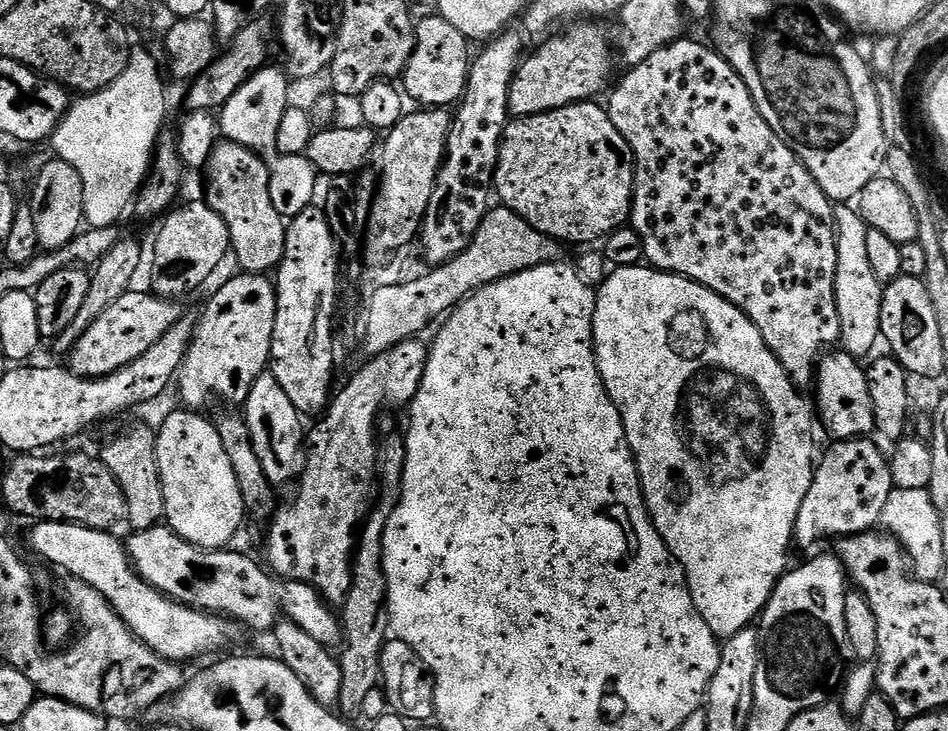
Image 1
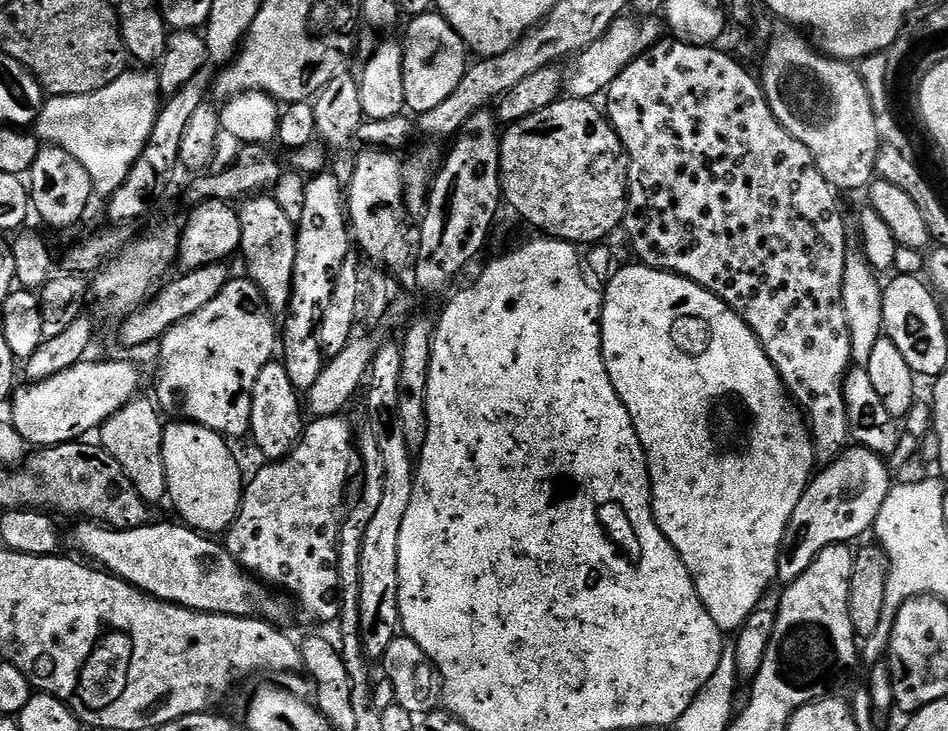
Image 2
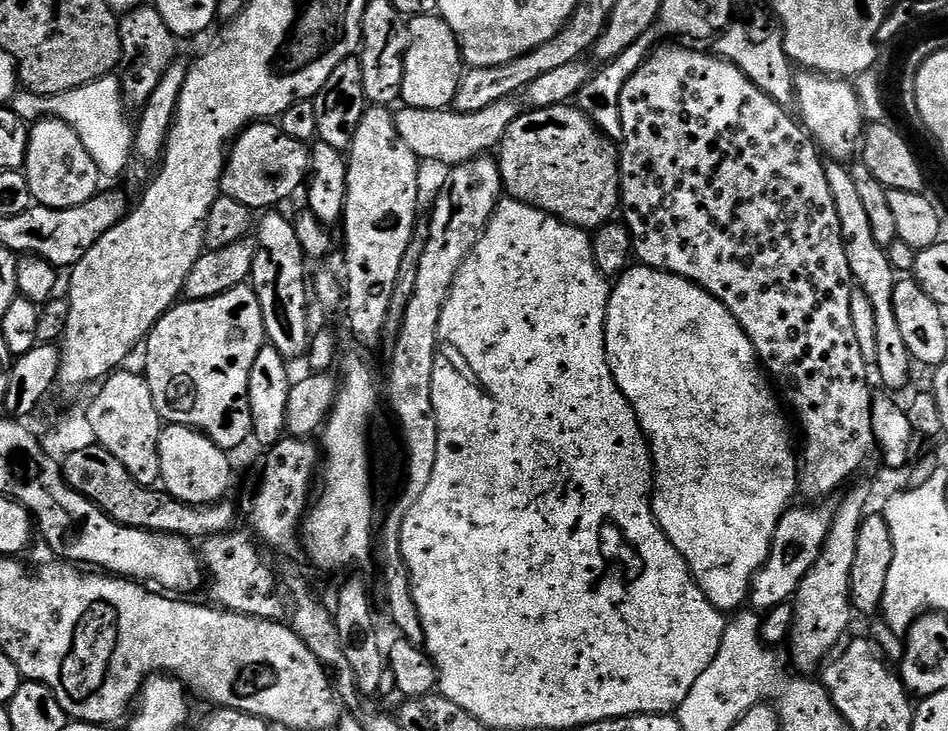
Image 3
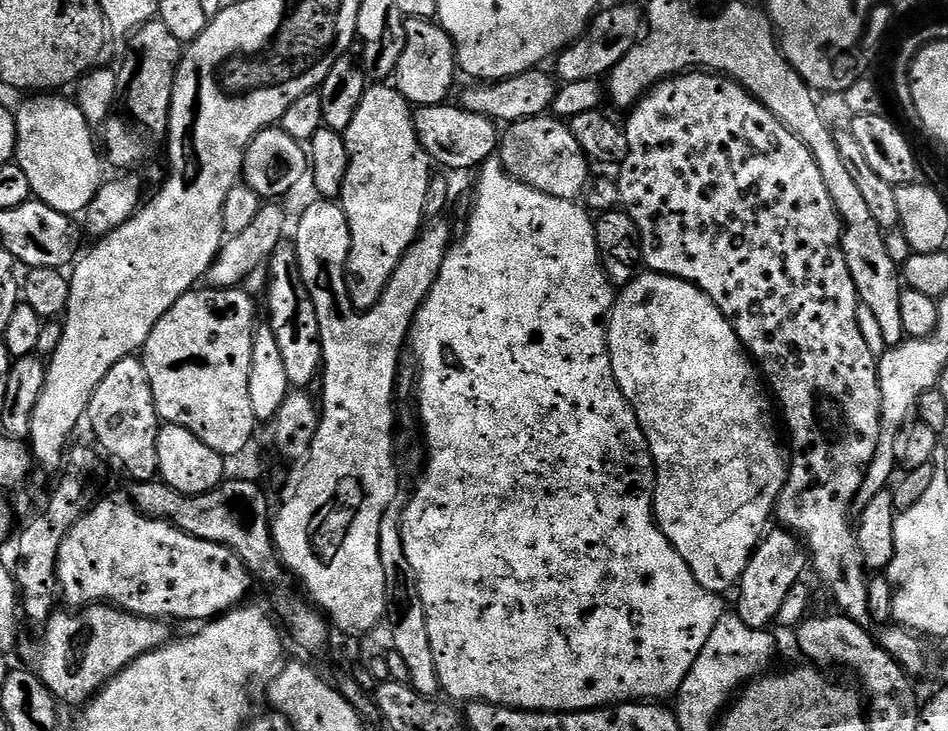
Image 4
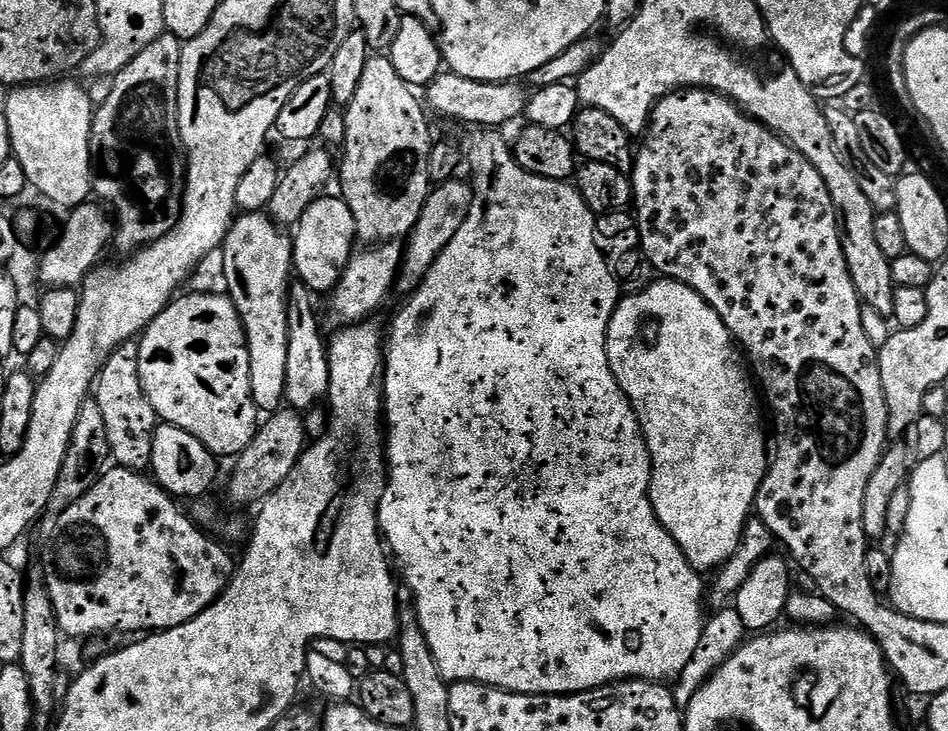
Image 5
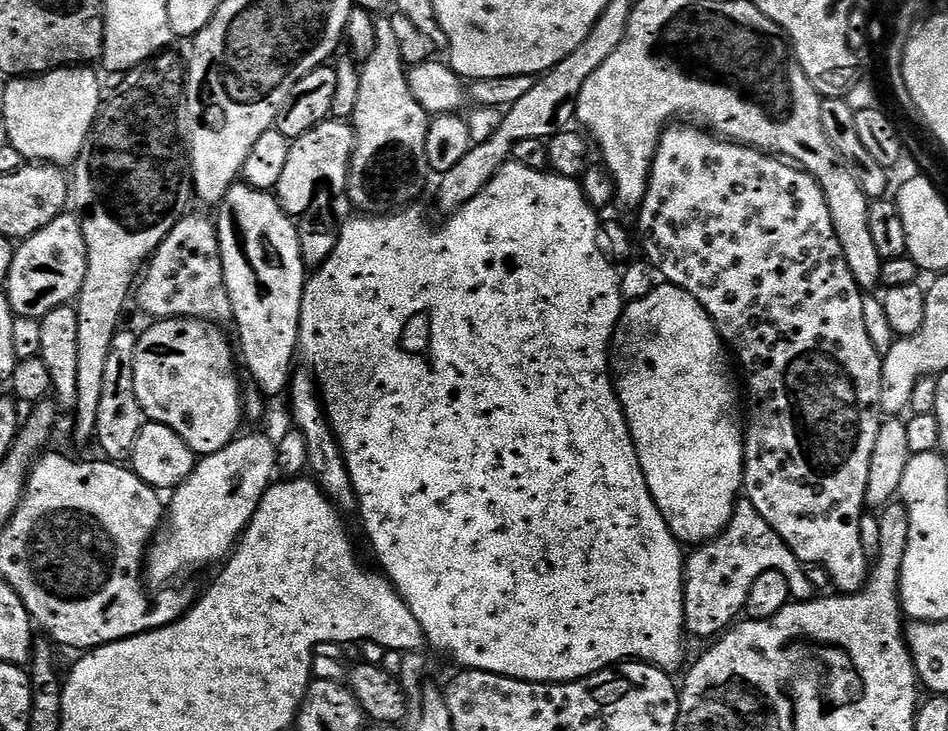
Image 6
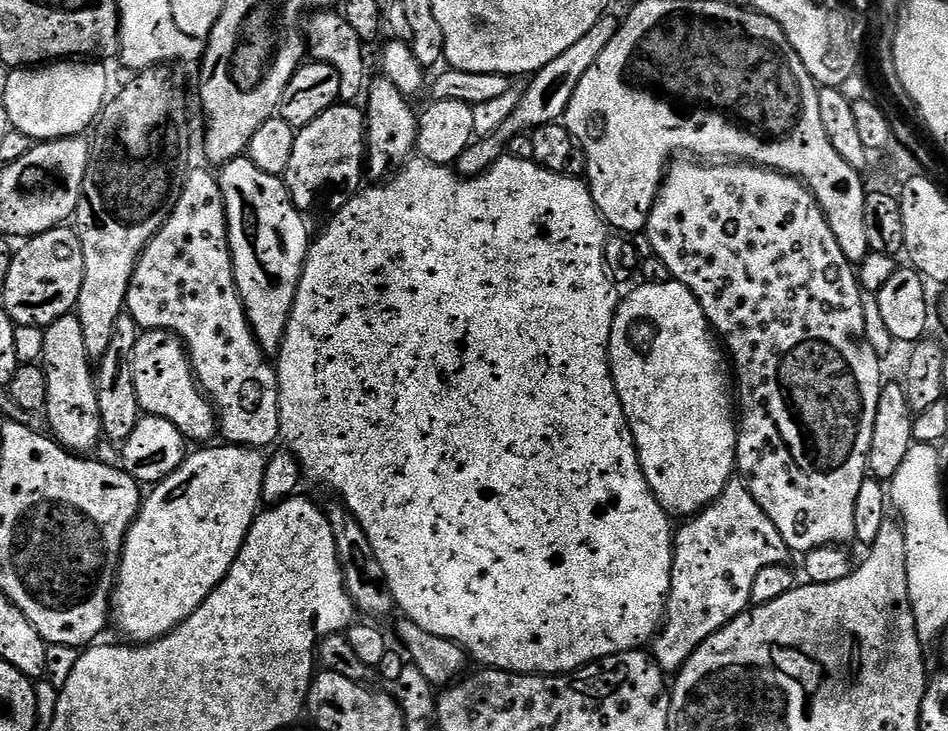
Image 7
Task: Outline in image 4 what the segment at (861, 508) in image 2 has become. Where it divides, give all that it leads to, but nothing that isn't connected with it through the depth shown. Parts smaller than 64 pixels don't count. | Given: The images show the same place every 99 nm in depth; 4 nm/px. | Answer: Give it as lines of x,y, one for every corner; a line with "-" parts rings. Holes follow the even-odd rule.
788,530
769,531
756,547
756,552
742,574
738,591
735,593
737,596
734,611
746,625
767,629
768,623
771,625
782,610
786,594
790,593
795,583
802,580
804,567
807,569
809,564
810,557
799,536

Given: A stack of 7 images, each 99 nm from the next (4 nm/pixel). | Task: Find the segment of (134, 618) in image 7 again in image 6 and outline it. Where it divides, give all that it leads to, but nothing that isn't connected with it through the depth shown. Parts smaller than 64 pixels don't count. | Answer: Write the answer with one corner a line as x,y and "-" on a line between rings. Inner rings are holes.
243,436
214,454
197,459
195,470
171,493
172,504
170,500
166,508
166,530
153,540
146,557
146,576
151,583
153,580
164,584
183,572
207,564
219,565
243,536
260,499
277,475
273,437

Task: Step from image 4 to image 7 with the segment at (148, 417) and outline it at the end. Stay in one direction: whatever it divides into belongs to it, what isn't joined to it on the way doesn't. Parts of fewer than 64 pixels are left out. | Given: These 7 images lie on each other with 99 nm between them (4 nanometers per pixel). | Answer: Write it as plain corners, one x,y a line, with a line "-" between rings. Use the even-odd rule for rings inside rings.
126,310
114,322
114,338
110,338
110,347
98,362
96,377
96,393
98,394
98,410
102,418
102,433
116,442
123,442
134,434
134,426
138,426
141,418
138,394
134,390
134,346
138,342
142,329
136,325
134,318

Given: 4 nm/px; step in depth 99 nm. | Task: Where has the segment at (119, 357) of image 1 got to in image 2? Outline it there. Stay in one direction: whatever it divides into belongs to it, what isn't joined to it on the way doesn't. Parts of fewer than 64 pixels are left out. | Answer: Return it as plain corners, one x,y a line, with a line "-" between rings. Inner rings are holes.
224,262
211,264
184,272
177,280
169,279
151,299
132,309
119,321
121,342
128,348
136,348
139,344
150,343
151,340
152,343
159,341
160,337
178,322
190,318
190,314
198,314
198,310
202,310
206,302
214,302
214,298
218,298
218,294
228,285
228,266

